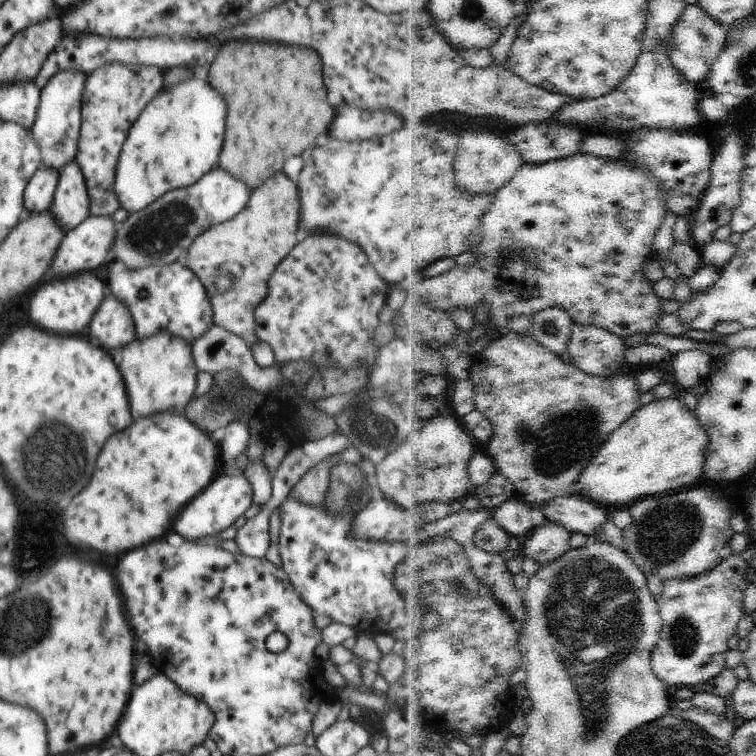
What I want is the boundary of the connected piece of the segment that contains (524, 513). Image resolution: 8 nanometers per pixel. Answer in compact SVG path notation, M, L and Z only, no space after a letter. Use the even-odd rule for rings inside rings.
M520 492L514 493L517 497L508 499L496 509L495 519L502 528L510 532L510 538L519 539L522 543L538 528L530 522L530 502L521 499Z

